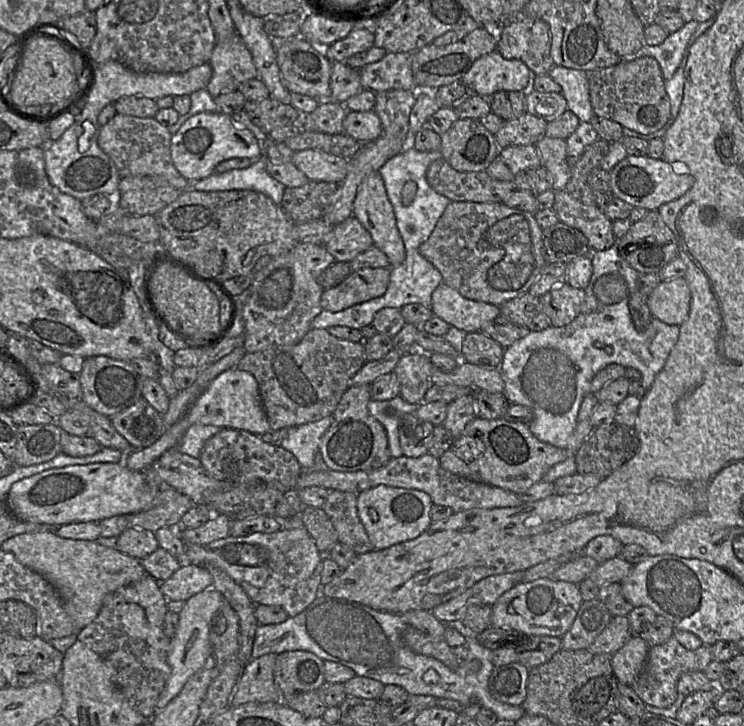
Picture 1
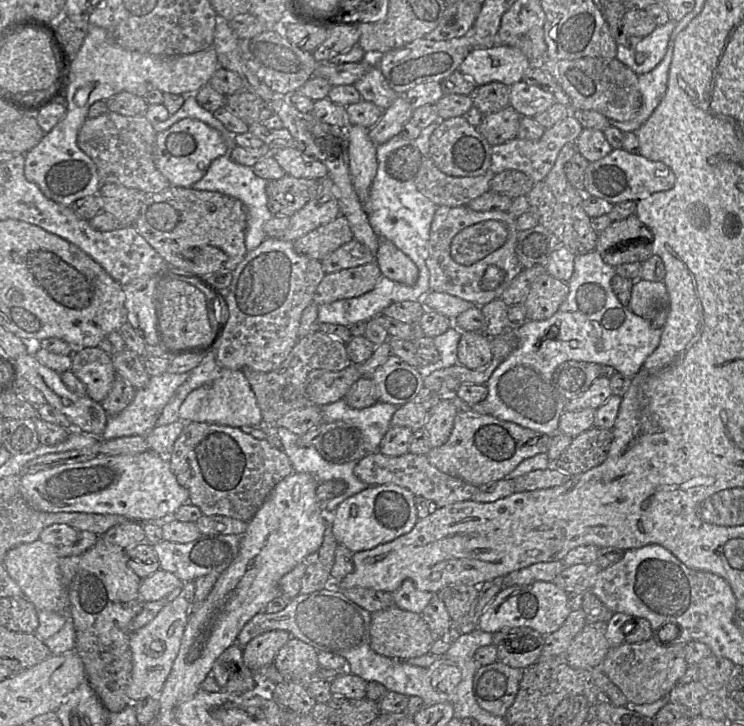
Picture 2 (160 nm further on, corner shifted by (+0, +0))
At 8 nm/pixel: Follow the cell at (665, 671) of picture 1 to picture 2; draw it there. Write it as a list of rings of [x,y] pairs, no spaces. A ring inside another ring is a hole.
[[[657,632],[654,639],[611,647],[600,664],[600,669],[622,691],[629,703],[650,704],[668,695],[689,666],[685,659],[685,644],[663,646]]]

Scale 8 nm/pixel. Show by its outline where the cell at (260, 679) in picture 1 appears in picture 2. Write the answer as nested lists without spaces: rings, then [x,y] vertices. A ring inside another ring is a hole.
[[[271,630],[256,636],[243,647],[245,665],[258,677],[261,669],[274,663],[276,654],[290,637],[285,630]]]

